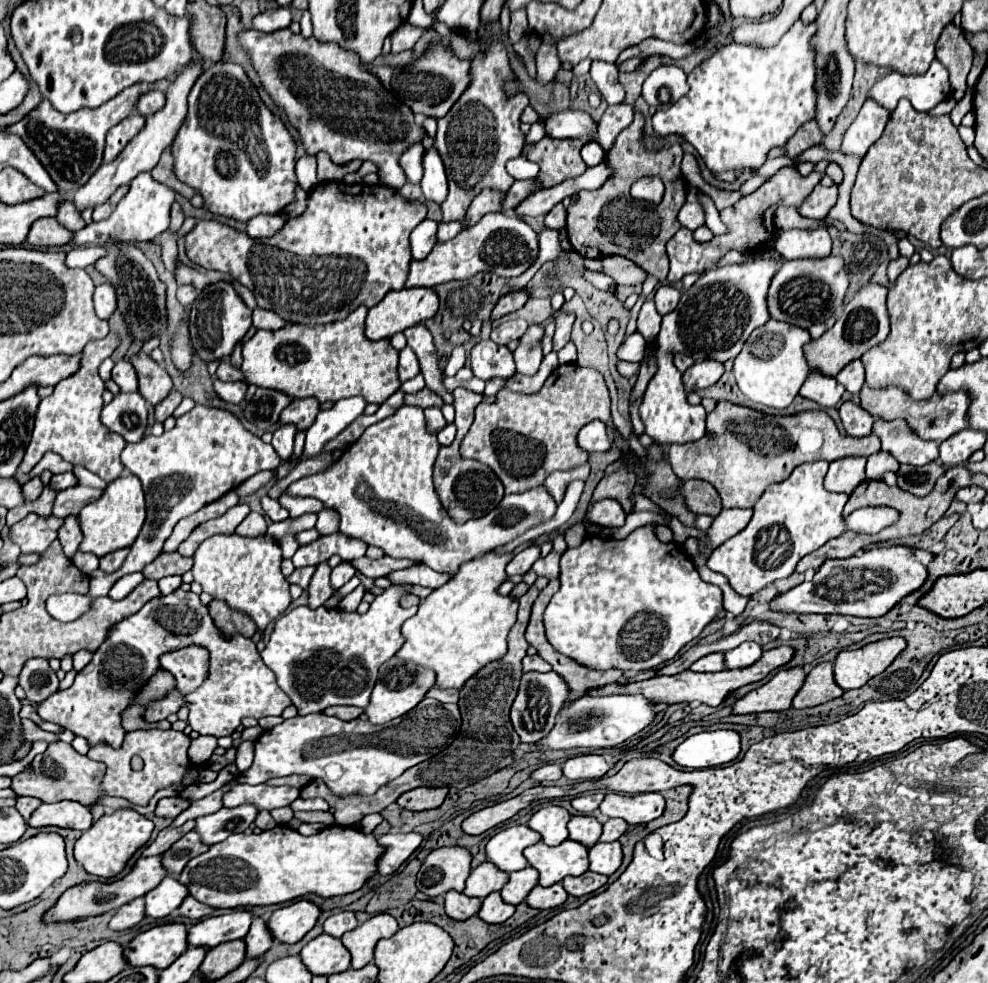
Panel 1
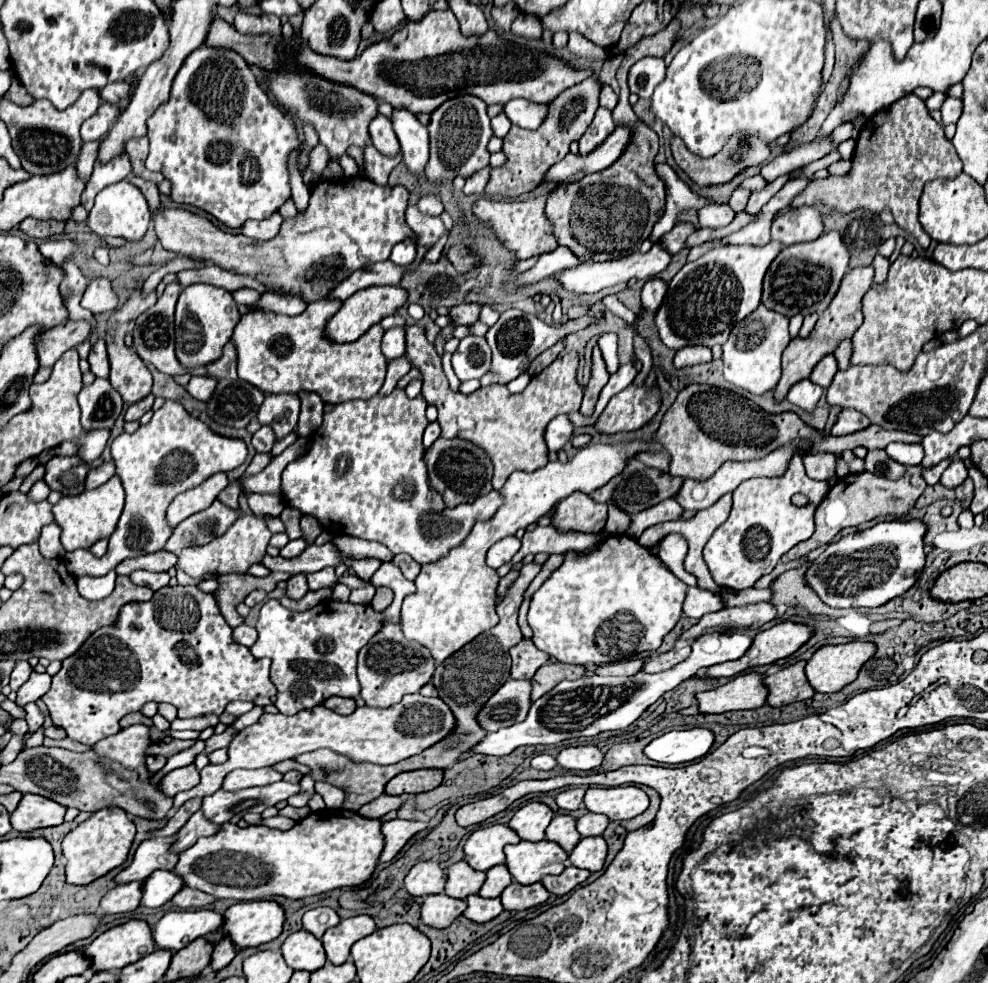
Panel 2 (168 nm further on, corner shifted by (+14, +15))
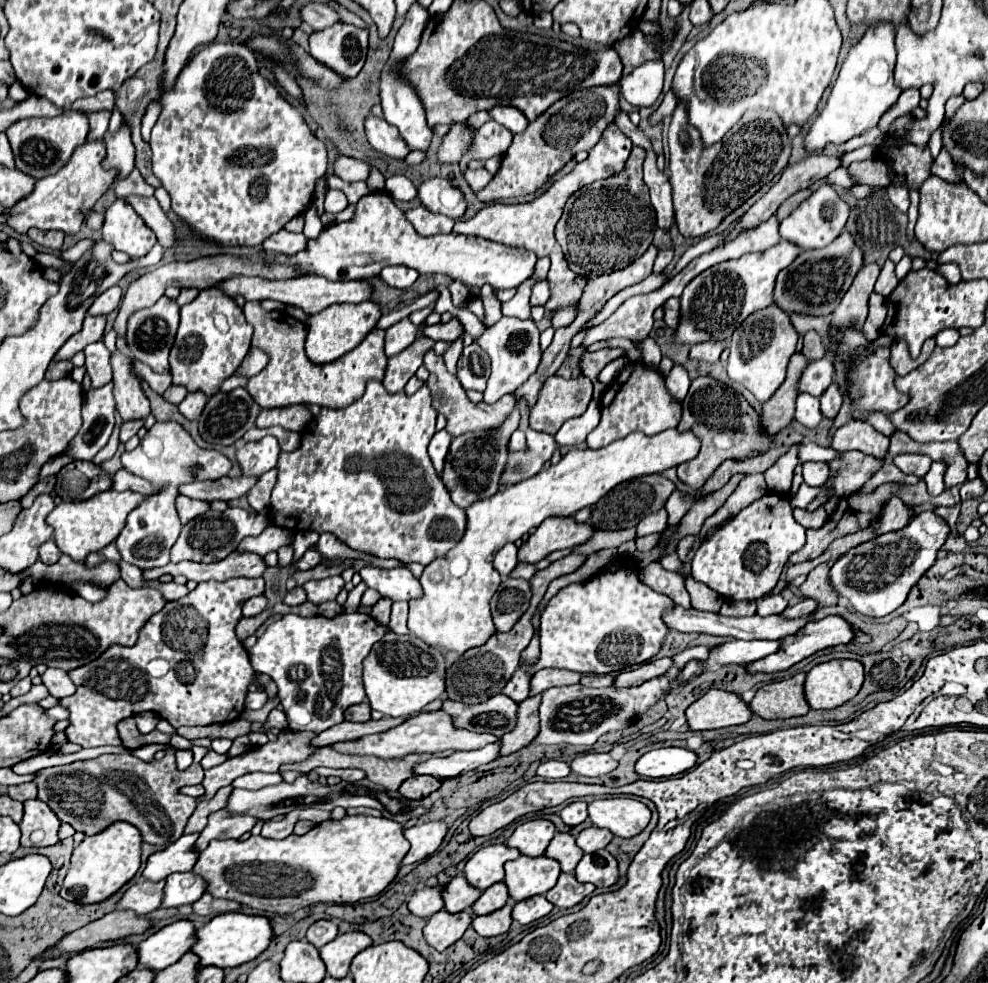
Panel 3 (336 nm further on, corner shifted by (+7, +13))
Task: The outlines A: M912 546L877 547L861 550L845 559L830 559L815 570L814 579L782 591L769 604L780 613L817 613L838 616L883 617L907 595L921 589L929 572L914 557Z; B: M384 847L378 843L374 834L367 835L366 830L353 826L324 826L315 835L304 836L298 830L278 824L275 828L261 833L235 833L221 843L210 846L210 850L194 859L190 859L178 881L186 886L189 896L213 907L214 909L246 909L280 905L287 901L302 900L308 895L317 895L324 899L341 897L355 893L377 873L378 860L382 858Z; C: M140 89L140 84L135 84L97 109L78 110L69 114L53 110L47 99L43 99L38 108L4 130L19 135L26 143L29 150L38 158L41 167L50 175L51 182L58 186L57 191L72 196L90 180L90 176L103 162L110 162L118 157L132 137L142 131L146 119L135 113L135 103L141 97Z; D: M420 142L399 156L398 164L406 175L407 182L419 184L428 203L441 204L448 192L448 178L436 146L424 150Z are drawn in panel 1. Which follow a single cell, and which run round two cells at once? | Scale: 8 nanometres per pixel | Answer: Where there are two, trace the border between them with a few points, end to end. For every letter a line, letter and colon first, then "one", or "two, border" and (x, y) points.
A: one
B: one
C: two, border (134, 112), (114, 124), (105, 134), (102, 152), (103, 161)
D: two, border (423, 149), (421, 160), (422, 176), (418, 181), (419, 183)

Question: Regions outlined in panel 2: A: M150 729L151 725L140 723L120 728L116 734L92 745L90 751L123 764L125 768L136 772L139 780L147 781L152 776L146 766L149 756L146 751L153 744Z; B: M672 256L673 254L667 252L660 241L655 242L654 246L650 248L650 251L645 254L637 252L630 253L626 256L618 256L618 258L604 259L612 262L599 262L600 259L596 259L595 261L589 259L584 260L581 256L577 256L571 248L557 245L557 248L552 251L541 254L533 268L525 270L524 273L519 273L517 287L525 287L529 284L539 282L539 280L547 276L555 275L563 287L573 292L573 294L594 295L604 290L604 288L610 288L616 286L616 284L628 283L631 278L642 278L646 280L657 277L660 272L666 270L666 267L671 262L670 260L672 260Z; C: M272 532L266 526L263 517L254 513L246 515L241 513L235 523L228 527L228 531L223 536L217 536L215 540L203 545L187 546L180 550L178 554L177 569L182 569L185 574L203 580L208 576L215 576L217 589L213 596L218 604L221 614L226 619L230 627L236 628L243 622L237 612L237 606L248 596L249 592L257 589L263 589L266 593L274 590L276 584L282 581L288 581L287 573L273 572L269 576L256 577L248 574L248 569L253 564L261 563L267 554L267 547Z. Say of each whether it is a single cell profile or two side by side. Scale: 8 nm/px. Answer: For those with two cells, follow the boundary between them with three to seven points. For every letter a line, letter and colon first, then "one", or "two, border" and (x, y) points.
A: one
B: two, border (584, 261), (573, 267), (565, 268), (555, 275)
C: two, border (246, 573), (228, 572), (215, 576)

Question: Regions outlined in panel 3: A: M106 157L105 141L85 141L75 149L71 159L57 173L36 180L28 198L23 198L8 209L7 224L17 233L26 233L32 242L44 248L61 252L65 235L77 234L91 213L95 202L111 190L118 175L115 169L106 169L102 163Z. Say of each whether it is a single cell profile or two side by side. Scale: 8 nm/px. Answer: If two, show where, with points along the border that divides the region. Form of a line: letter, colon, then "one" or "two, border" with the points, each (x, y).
A: two, border (26, 233), (34, 227), (44, 230), (57, 229), (65, 234)

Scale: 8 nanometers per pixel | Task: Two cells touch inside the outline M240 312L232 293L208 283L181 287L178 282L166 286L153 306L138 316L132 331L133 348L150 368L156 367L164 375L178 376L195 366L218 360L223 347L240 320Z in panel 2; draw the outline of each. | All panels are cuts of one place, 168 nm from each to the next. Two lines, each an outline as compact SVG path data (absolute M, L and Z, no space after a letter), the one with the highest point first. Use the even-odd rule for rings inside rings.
M171 282L166 286L162 296L157 298L153 306L149 307L144 313L138 316L132 331L134 345L133 348L150 368L156 367L157 371L164 375L178 376L183 375L185 367L181 367L180 360L177 360L175 351L175 307L179 294L183 290L178 282Z
M208 283L191 284L183 288L175 307L175 351L181 367L187 371L218 360L223 347L240 320L240 312L232 293Z

